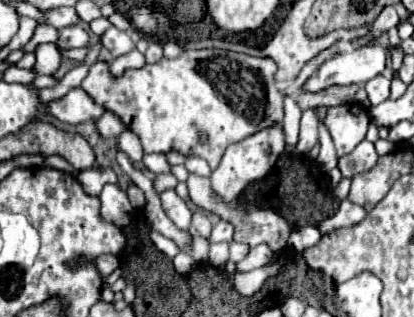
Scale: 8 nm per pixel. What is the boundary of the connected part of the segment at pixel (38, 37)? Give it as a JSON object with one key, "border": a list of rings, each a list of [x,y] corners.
{"border":[[[43,24],[43,26],[37,26],[35,28],[35,34],[33,34],[33,38],[25,44],[25,52],[33,52],[39,44],[47,44],[47,42],[51,42],[51,44],[57,44],[57,38],[59,38],[59,30],[53,30],[53,26],[49,26],[49,24]]]}

